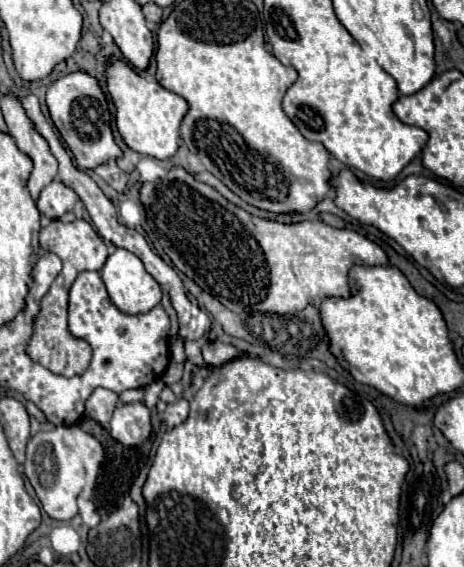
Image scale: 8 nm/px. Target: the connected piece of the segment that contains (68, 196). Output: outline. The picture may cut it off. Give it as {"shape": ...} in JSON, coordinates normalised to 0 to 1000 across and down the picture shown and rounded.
{"shape":[[[106,323],[84,351],[80,351],[80,369],[101,383],[101,386],[127,386],[131,379],[140,379],[144,372],[157,372],[157,362],[166,354],[166,340],[149,330],[140,330],[136,323]]]}

